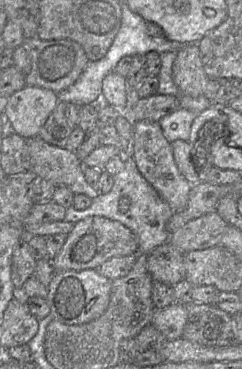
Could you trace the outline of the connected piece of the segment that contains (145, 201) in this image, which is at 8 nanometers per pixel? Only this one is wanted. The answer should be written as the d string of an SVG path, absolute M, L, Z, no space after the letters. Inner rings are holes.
M129 152L125 155L124 168L114 175L114 185L108 193L99 193L92 199L91 205L84 210L73 207L67 209L65 221L76 223L86 217L103 216L116 220L129 228L137 237L138 254L148 255L156 247L168 242L170 234L166 224L174 214L169 204L161 198L155 188L139 172L134 159ZM122 197L130 199L130 207L126 213L119 211L119 201Z

